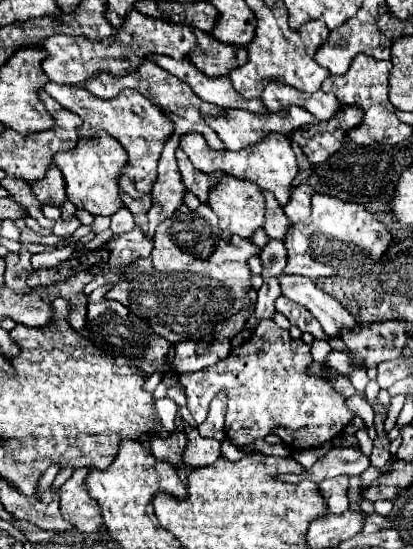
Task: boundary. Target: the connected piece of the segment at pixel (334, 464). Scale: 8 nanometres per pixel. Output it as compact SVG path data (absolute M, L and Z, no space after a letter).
M355 446L355 448L331 448L323 458L319 458L313 464L313 468L309 468L305 472L305 478L321 484L325 478L333 478L333 476L341 476L341 474L359 476L369 466L371 466L371 462L359 450L359 446Z

